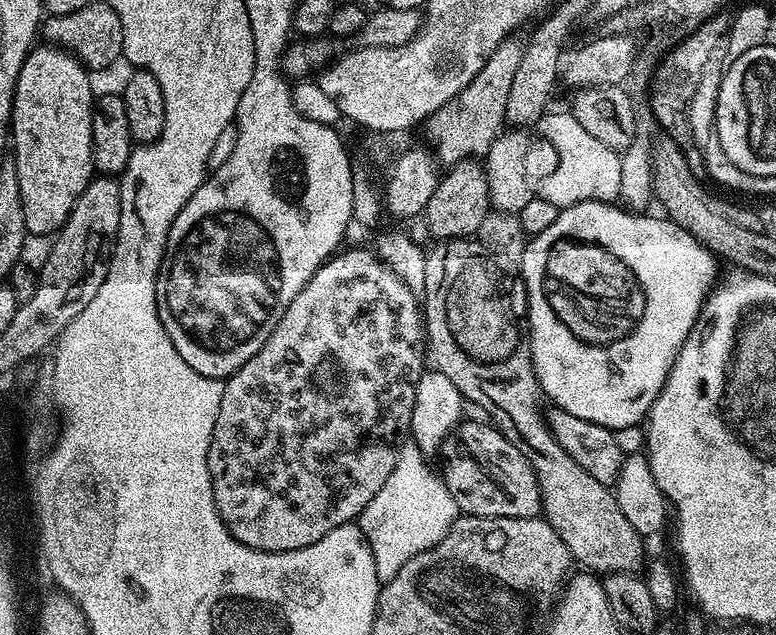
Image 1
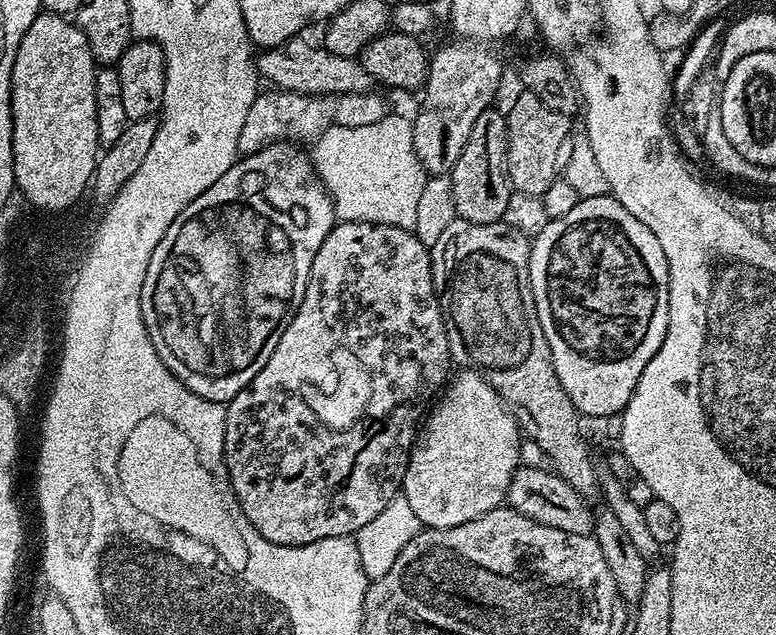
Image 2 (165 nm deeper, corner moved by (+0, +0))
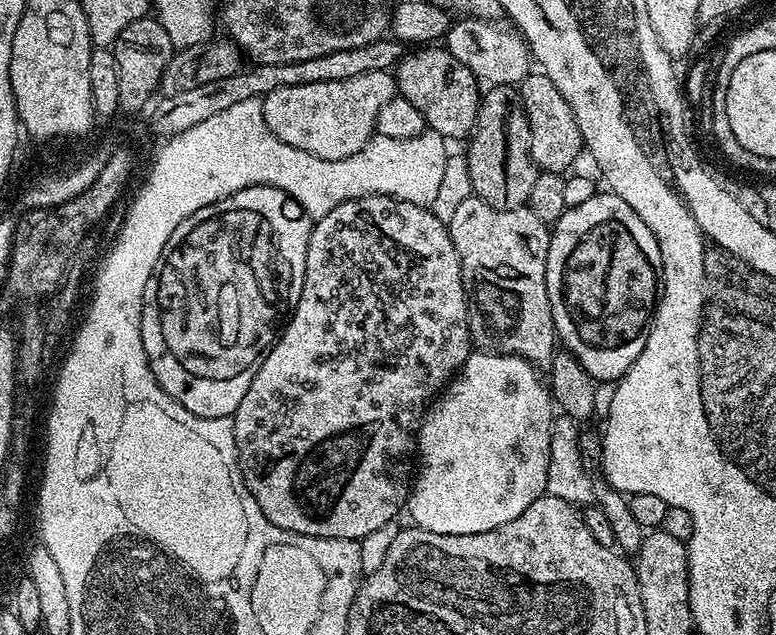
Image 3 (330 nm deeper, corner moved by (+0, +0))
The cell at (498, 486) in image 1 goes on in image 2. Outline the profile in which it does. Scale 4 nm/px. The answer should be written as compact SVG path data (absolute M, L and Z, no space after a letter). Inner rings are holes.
M521 466L516 469L508 487L507 507L513 508L518 514L522 514L534 522L542 522L542 526L554 526L554 530L566 530L570 534L582 534L583 536L593 535L594 508L584 501L587 499L578 490L574 490L574 486L570 486L570 482L566 482L547 467L544 468Z

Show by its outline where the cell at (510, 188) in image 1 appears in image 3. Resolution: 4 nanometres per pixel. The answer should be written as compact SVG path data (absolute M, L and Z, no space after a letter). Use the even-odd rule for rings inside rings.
M539 70L530 71L519 83L518 91L530 122L530 150L537 169L540 172L567 173L574 158L578 158L580 151L585 148L582 130L578 130L570 102L562 98L562 90L558 90L558 86L554 86L554 82L550 82L550 78Z

